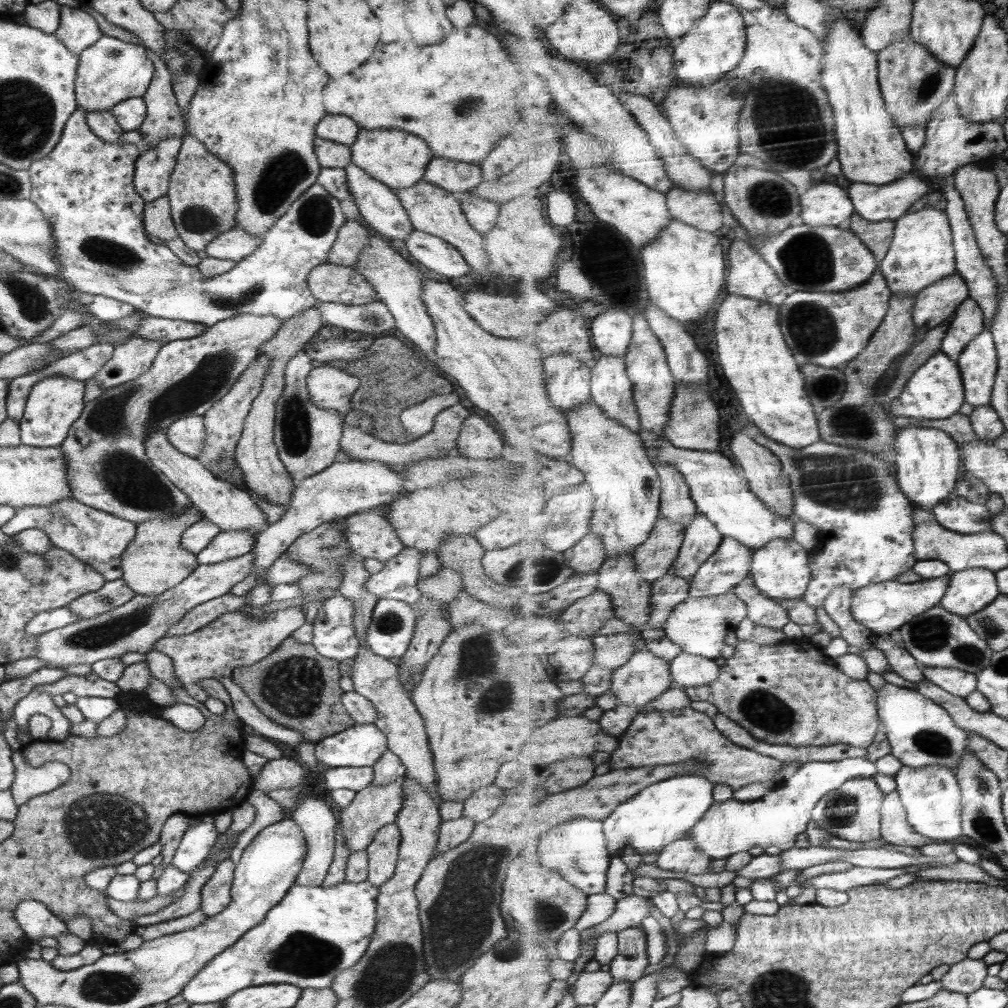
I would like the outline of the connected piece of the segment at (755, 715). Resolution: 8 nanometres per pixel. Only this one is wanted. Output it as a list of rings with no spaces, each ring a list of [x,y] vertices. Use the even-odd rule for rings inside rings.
[[[808,637],[772,646],[739,640],[735,655],[727,660],[721,675],[712,684],[684,690],[692,700],[713,702],[721,713],[747,728],[756,738],[777,745],[821,747],[846,743],[868,748],[872,746],[878,730],[883,728],[878,690],[867,679],[858,680],[842,672],[836,659],[826,654],[823,647],[813,644]]]

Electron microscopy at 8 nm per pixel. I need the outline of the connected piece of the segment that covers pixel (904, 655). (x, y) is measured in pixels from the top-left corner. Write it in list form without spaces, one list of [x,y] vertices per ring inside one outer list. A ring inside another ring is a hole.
[[[879,634],[875,647],[887,654],[891,670],[900,674],[904,679],[914,683],[926,679],[924,667],[917,658],[905,646],[901,647],[888,634]]]

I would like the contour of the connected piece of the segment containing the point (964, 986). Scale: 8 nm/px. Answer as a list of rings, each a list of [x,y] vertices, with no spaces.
[[[968,958],[950,969],[950,972],[941,978],[946,990],[973,995],[977,990],[986,987],[986,979],[991,975],[984,960],[972,960]]]

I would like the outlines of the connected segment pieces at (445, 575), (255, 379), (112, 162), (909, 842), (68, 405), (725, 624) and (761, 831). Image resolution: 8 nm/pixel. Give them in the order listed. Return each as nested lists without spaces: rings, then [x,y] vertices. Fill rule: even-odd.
[[[444,564],[436,574],[419,578],[417,587],[422,594],[427,594],[434,600],[439,600],[445,606],[449,606],[458,594],[465,590],[462,575],[457,570]]]
[[[264,353],[260,354],[256,358],[256,361],[252,362],[252,364],[246,368],[246,371],[238,378],[238,381],[232,385],[232,388],[228,390],[228,394],[222,397],[221,400],[218,400],[218,402],[202,416],[207,430],[207,437],[203,451],[197,459],[201,462],[202,466],[210,471],[216,478],[228,482],[228,484],[234,484],[234,486],[242,490],[246,489],[246,479],[244,479],[244,473],[242,473],[240,467],[238,467],[238,462],[235,462],[235,448],[241,437],[241,432],[243,431],[244,419],[246,419],[246,416],[249,414],[252,401],[254,401],[258,393],[260,393],[262,379],[264,379],[264,375],[268,373],[268,367],[270,367],[270,356],[264,356]],[[226,459],[230,459],[234,467],[232,467],[228,473],[222,473],[222,471],[218,471],[218,468],[220,468],[222,461]]]
[[[77,106],[77,109],[66,121],[58,144],[54,146],[54,150],[44,158],[35,160],[30,164],[27,170],[31,178],[31,195],[29,199],[38,206],[50,223],[51,237],[55,240],[55,261],[60,267],[58,276],[62,277],[67,283],[70,283],[76,290],[85,292],[86,294],[104,295],[108,298],[114,298],[114,300],[132,305],[135,310],[145,312],[146,315],[158,318],[169,318],[170,320],[182,319],[186,322],[203,324],[206,328],[214,326],[214,324],[221,320],[226,320],[227,318],[232,318],[241,314],[257,314],[258,316],[274,315],[276,318],[285,321],[317,304],[318,300],[312,296],[308,283],[306,282],[306,277],[314,266],[327,262],[330,249],[336,240],[339,228],[346,220],[344,213],[342,213],[342,209],[340,209],[340,201],[331,194],[328,194],[324,186],[318,183],[314,183],[310,186],[310,188],[305,190],[288,207],[288,210],[278,218],[272,225],[272,228],[263,234],[264,240],[262,244],[260,244],[252,254],[246,255],[242,260],[237,262],[234,268],[231,268],[224,274],[208,278],[201,274],[197,266],[186,265],[182,262],[166,245],[152,243],[152,241],[146,237],[145,226],[143,225],[143,212],[146,202],[134,190],[133,185],[135,162],[141,154],[142,152],[138,147],[124,143],[122,140],[118,142],[104,142],[101,138],[98,138],[88,126],[86,110],[81,108],[81,106]]]
[[[894,790],[887,794],[882,808],[882,832],[886,841],[898,846],[922,848],[935,844],[936,841],[916,831],[908,822],[907,806],[901,794]]]
[[[50,376],[36,382],[31,390],[24,416],[18,422],[22,444],[36,448],[60,447],[68,436],[72,423],[80,417],[84,409],[85,382],[78,382],[64,376]]]
[[[733,590],[718,596],[702,598],[690,596],[689,600],[674,609],[664,629],[666,636],[676,644],[681,644],[686,652],[716,659],[722,657],[726,636],[732,631],[736,632],[746,618],[748,618],[748,603]]]
[[[868,757],[847,758],[846,760],[834,762],[807,762],[803,767],[782,787],[774,789],[757,801],[731,801],[715,803],[709,814],[689,834],[696,840],[700,850],[708,856],[716,859],[730,858],[739,853],[746,853],[754,847],[771,848],[780,846],[784,850],[798,848],[798,838],[801,834],[808,832],[809,825],[814,821],[813,812],[821,798],[827,794],[841,789],[853,778],[874,777],[879,773],[877,763],[871,762]]]

